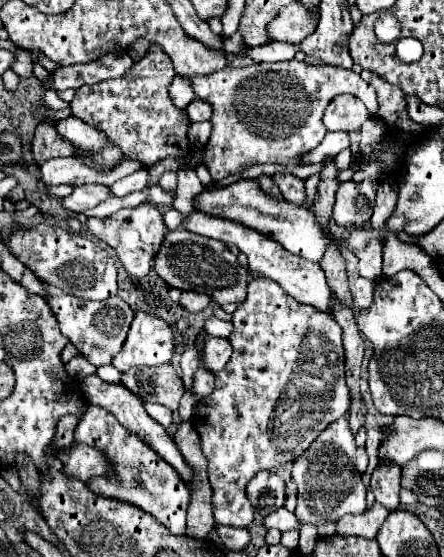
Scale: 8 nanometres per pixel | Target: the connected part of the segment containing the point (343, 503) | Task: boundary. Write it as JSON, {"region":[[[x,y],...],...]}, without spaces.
{"region":[[[339,418],[293,462],[293,480],[299,488],[295,508],[299,526],[313,524],[319,528],[327,522],[335,524],[345,514],[363,514],[367,510],[365,486],[355,468],[355,448],[347,418]]]}

